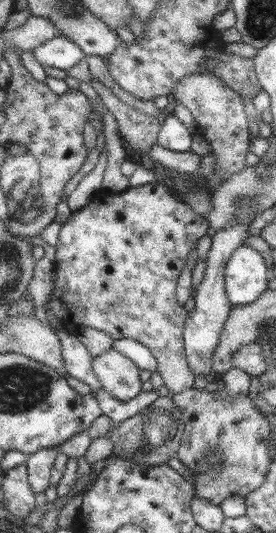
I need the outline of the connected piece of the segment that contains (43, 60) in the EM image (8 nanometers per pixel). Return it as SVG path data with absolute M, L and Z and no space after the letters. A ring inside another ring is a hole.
M61 36L47 40L39 47L31 50L31 53L40 65L59 68L59 70L64 71L75 66L84 57L79 46L66 38L61 38Z

